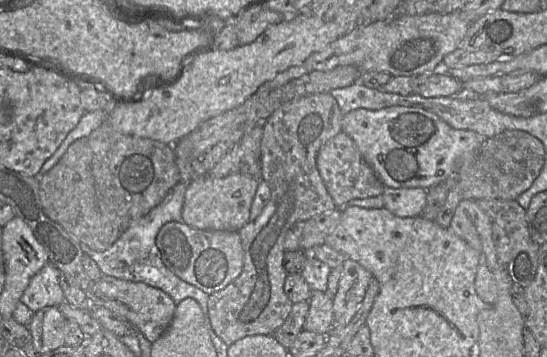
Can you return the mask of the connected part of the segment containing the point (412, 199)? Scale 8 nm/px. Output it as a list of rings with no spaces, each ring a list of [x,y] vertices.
[[[386,188],[382,194],[384,208],[397,217],[420,217],[426,206],[427,190],[423,188]]]

